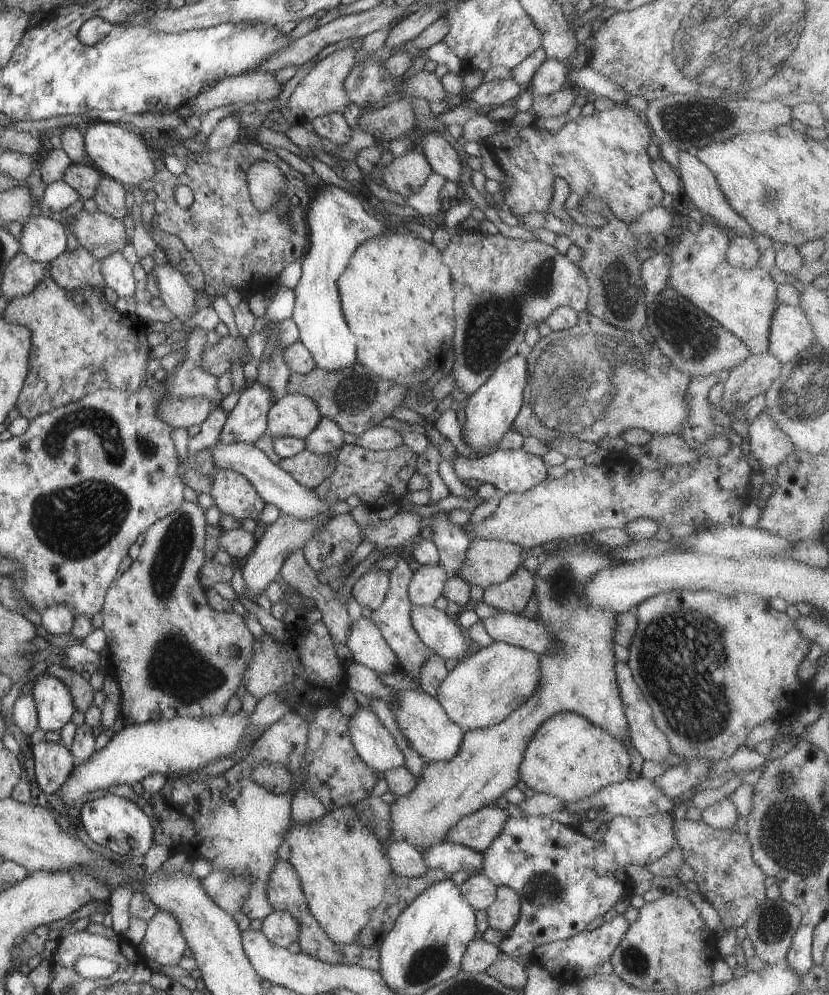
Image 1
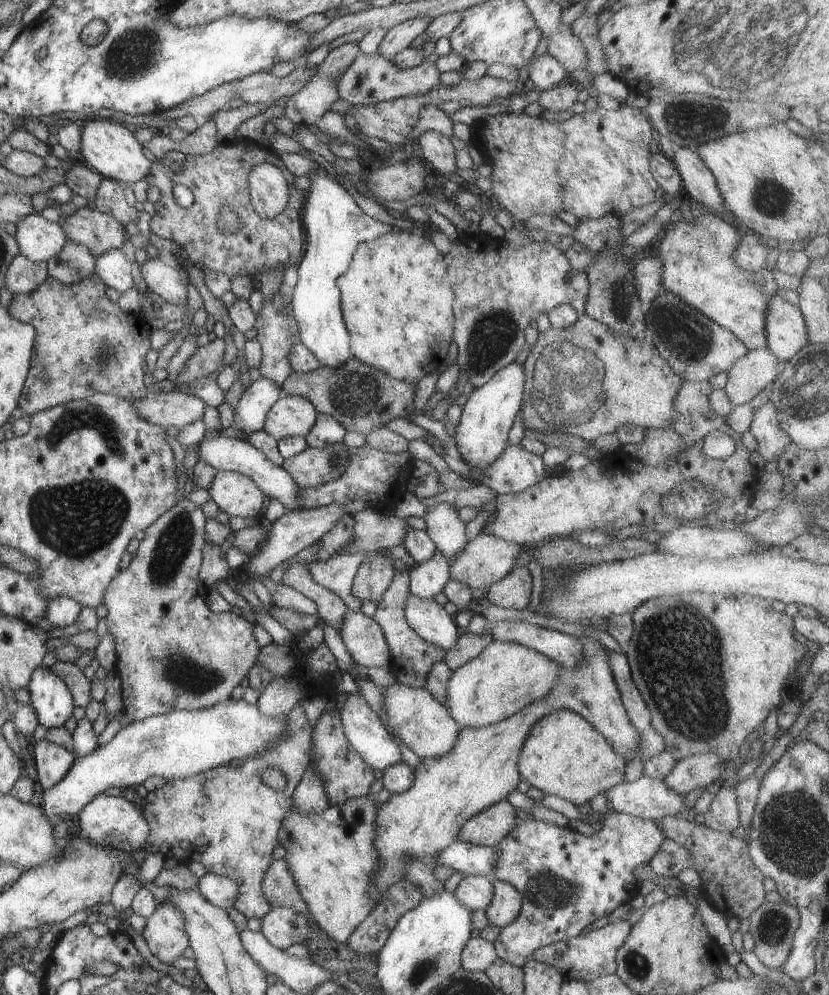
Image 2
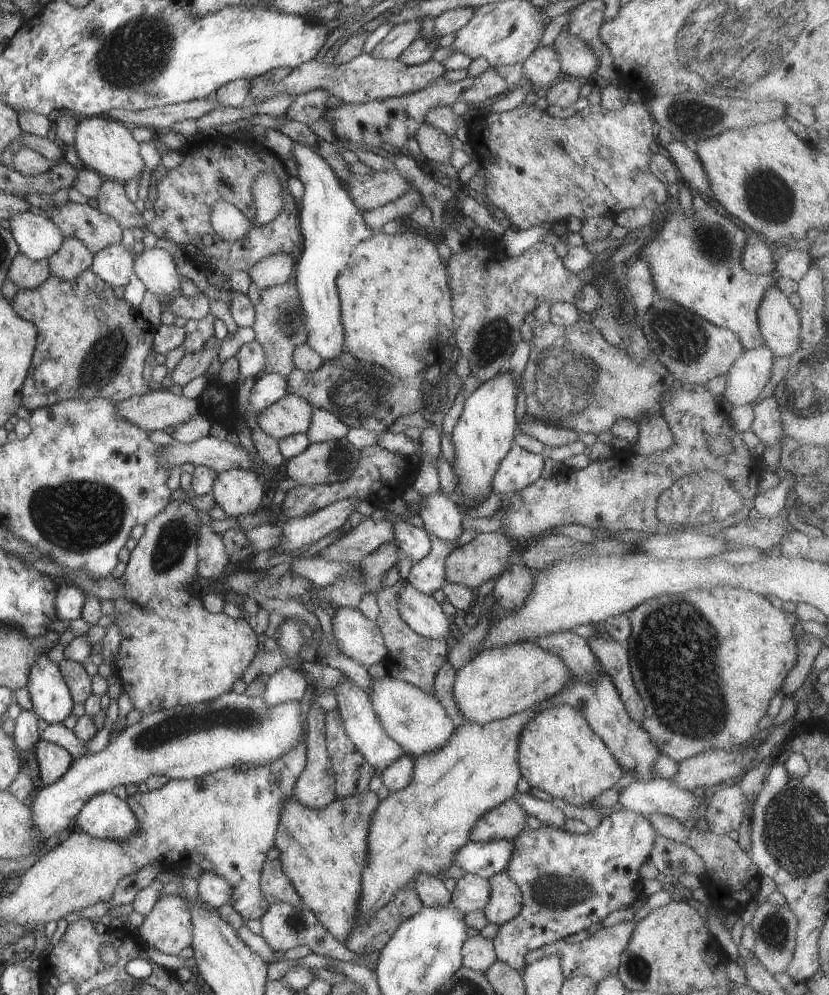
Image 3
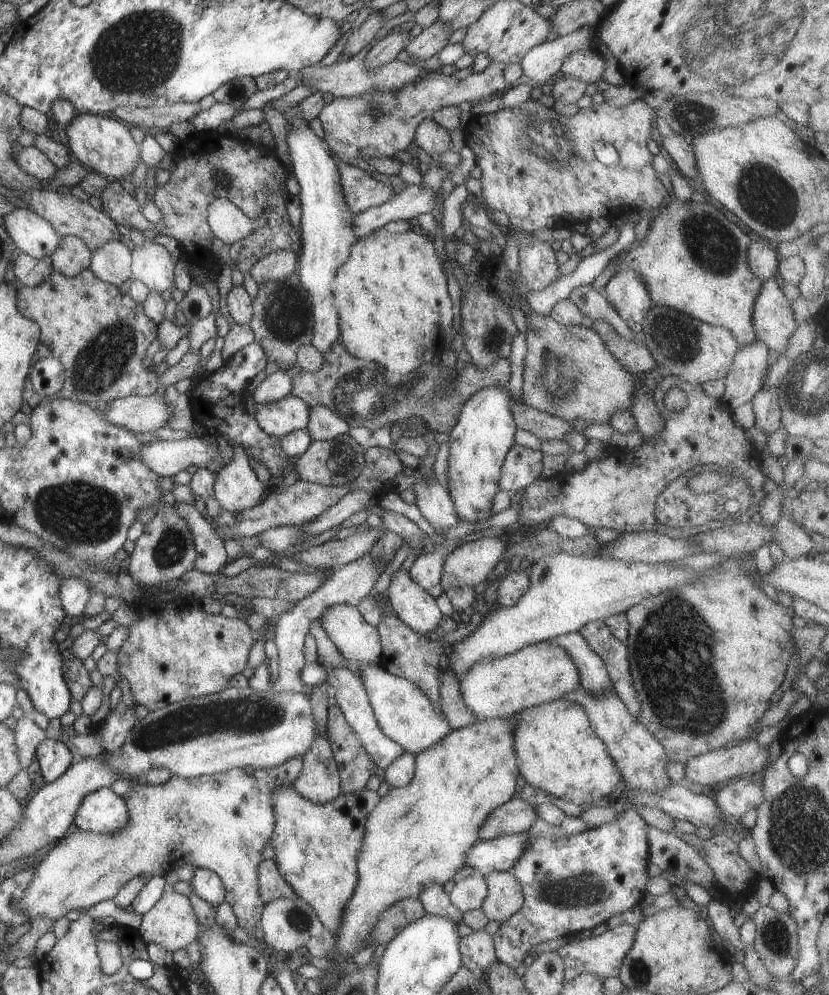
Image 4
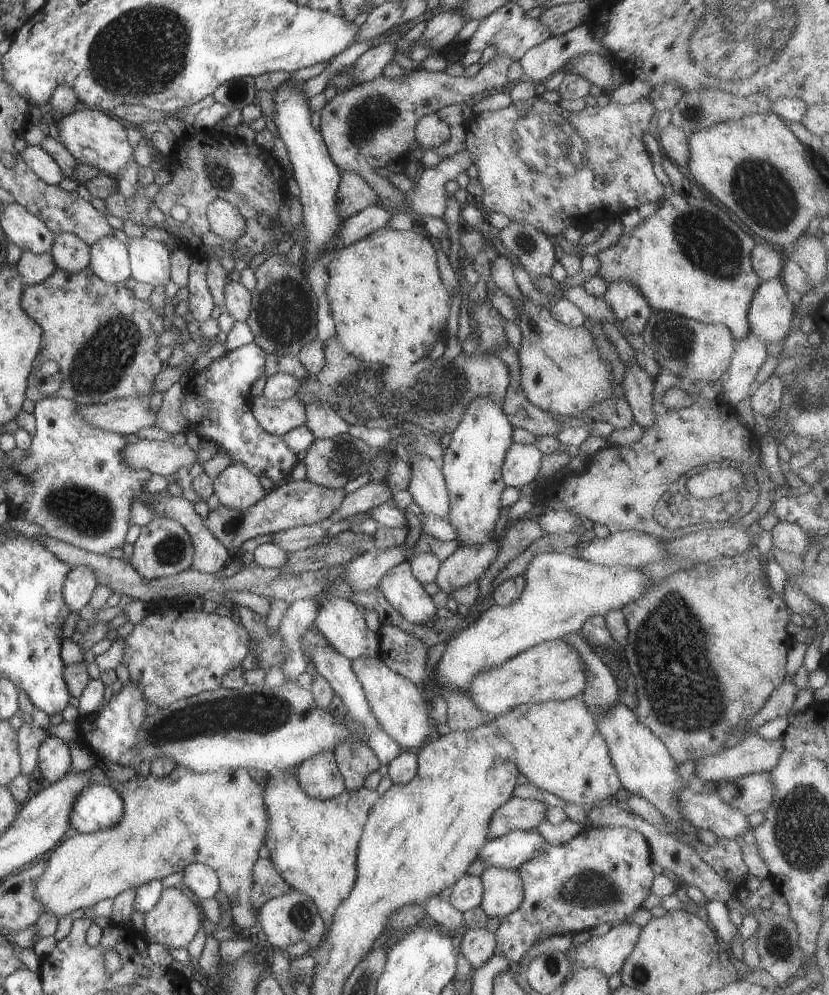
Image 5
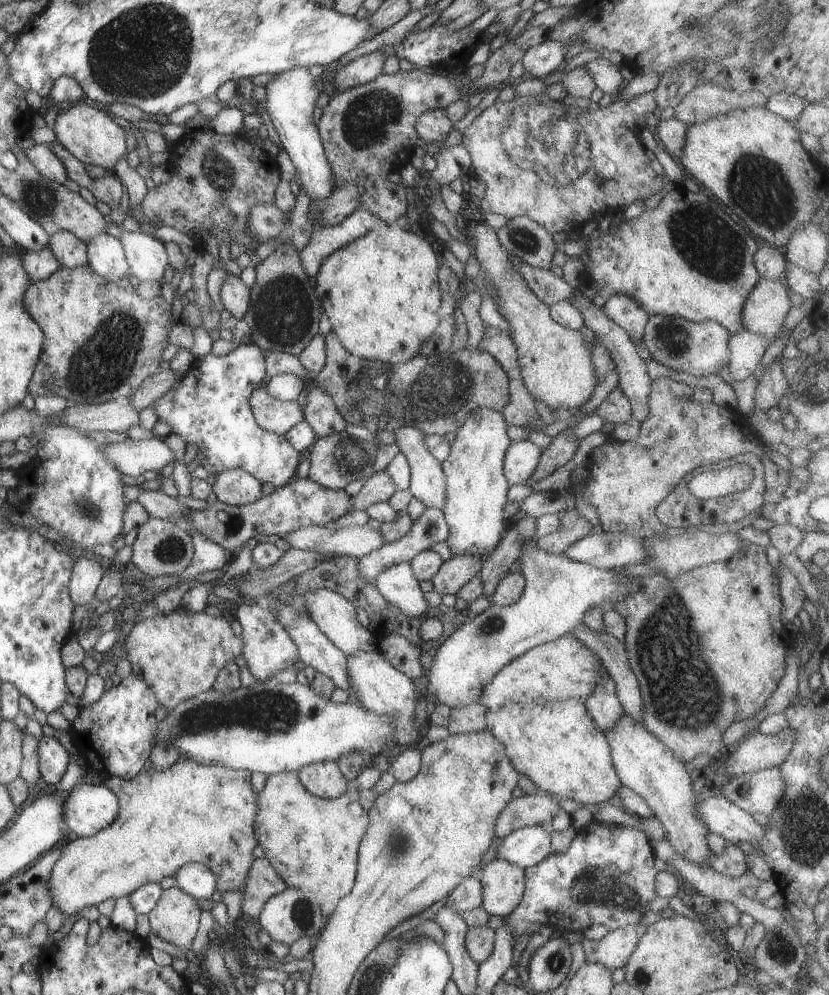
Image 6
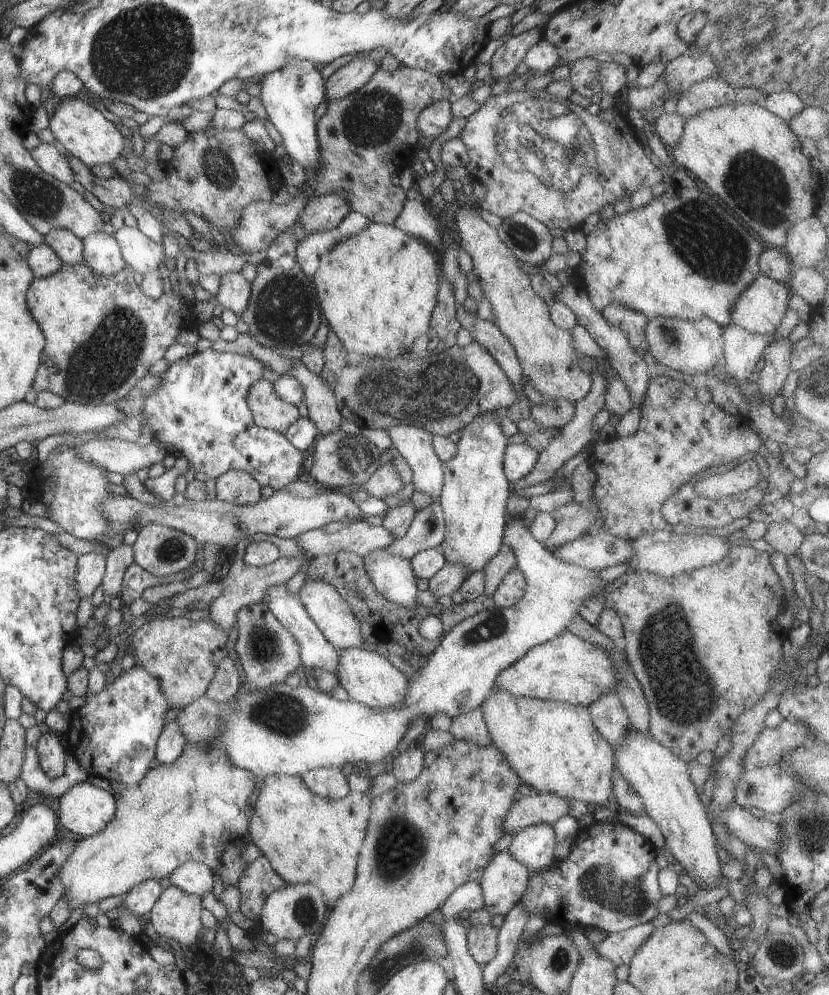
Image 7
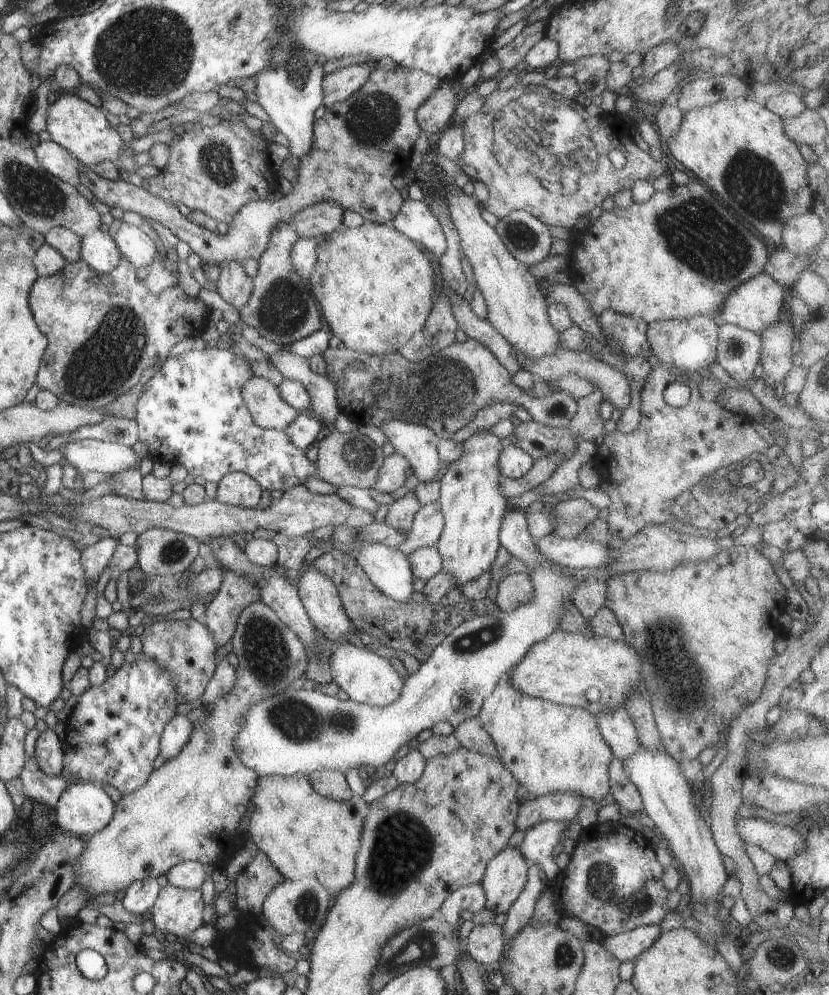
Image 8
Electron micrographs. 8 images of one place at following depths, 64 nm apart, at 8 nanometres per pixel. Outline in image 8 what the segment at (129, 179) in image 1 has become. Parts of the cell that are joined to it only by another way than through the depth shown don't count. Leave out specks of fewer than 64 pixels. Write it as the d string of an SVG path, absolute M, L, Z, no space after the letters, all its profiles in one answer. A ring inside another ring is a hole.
M60 92L55 102L47 108L45 131L51 137L51 141L65 148L73 159L87 167L100 161L118 163L118 152L122 147L122 141L116 128L105 120L104 111L79 99L75 92Z

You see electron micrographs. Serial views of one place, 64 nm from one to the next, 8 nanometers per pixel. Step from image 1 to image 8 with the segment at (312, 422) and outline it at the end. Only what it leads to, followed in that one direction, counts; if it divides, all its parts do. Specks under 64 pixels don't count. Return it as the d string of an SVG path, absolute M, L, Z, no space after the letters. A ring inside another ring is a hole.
M253 376L242 387L241 395L252 422L261 429L285 431L299 414L279 397L278 388L265 378Z

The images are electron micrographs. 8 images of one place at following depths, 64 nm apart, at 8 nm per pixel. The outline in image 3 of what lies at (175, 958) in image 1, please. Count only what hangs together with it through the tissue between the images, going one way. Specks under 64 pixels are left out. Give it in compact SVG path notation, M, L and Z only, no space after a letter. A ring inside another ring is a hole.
M183 895L163 896L153 906L152 912L145 916L143 923L138 928L141 940L149 949L156 949L163 955L177 955L181 950L190 946L191 930L190 915L186 908L186 900Z

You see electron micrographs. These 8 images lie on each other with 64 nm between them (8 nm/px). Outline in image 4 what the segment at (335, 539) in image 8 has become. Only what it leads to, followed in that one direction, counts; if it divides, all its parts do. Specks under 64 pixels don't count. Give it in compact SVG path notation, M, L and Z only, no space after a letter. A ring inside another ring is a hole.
M401 568L394 572L385 593L394 614L415 633L427 635L440 627L442 614L435 599L415 584Z

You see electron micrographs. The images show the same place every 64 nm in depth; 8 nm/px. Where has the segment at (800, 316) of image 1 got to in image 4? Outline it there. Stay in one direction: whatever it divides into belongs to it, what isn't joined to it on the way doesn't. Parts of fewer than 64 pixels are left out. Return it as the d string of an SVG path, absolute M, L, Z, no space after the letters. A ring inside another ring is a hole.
M765 279L752 309L752 324L756 338L768 350L783 353L797 329L790 301L780 290L778 279Z

